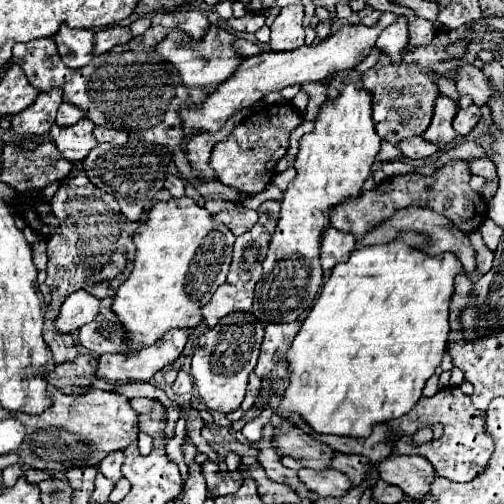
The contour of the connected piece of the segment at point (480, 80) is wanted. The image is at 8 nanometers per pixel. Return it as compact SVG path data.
M461 65L455 71L455 85L459 95L469 95L475 105L487 103L493 91L487 77L475 65Z

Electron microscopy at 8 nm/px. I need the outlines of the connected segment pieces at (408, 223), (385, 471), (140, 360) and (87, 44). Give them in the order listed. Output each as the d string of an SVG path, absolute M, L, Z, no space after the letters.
M407 207L407 209L395 211L391 219L387 219L387 221L383 221L383 223L379 223L379 225L377 225L377 227L373 227L371 231L367 231L367 235L363 235L363 239L357 239L355 249L361 249L361 247L365 247L365 245L389 243L389 241L393 241L393 239L395 239L395 235L397 235L399 231L419 231L419 233L427 233L427 235L431 237L431 241L429 241L429 245L425 245L425 247L423 247L423 251L425 251L425 253L429 253L429 255L439 255L439 253L451 251L453 255L457 255L457 257L459 257L459 261L463 263L463 267L465 267L465 271L467 271L467 273L475 271L475 251L473 251L473 247L471 247L471 243L469 243L469 237L467 237L463 231L459 231L459 229L457 229L457 227L455 227L447 217L443 217L443 215L439 215L439 213L431 211L431 209Z
M391 455L379 461L379 477L403 489L407 497L425 499L433 483L435 469L421 455Z
M175 329L141 351L119 355L105 353L99 357L95 375L99 379L111 379L111 383L149 381L159 369L173 363L181 355L189 333L191 329Z
M67 25L55 33L53 41L57 43L59 57L67 67L79 69L91 63L93 59L93 31L91 29L71 29Z

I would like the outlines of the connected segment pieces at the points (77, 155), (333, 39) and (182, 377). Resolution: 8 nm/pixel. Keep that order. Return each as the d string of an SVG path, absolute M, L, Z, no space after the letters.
M87 117L79 119L79 123L71 127L59 127L55 123L49 131L49 137L57 145L61 155L73 163L85 159L85 155L95 147L97 139L93 137L93 127L95 125Z
M383 13L375 25L367 27L361 23L347 23L327 39L319 41L319 45L303 45L303 47L297 47L295 51L265 51L265 53L247 57L243 65L239 65L239 69L223 85L219 85L215 91L209 93L205 103L201 103L199 107L185 107L181 111L185 135L191 135L195 131L221 129L221 125L231 115L235 115L243 107L251 107L255 101L259 101L263 95L271 91L281 91L283 87L295 85L295 83L303 85L309 81L323 81L329 75L335 75L339 71L355 69L375 47L381 31L393 25L399 17L401 15L397 13Z
M179 371L175 383L171 385L171 391L173 391L173 393L189 393L191 389L193 389L193 379L191 379L191 375L185 373L185 371Z

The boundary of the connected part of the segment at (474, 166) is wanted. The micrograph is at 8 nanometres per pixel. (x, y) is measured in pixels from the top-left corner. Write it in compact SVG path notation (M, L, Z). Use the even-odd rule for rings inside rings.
M475 159L469 165L471 165L471 171L473 173L479 173L481 177L485 177L489 181L497 179L497 171L495 171L495 165L493 165L491 159Z

